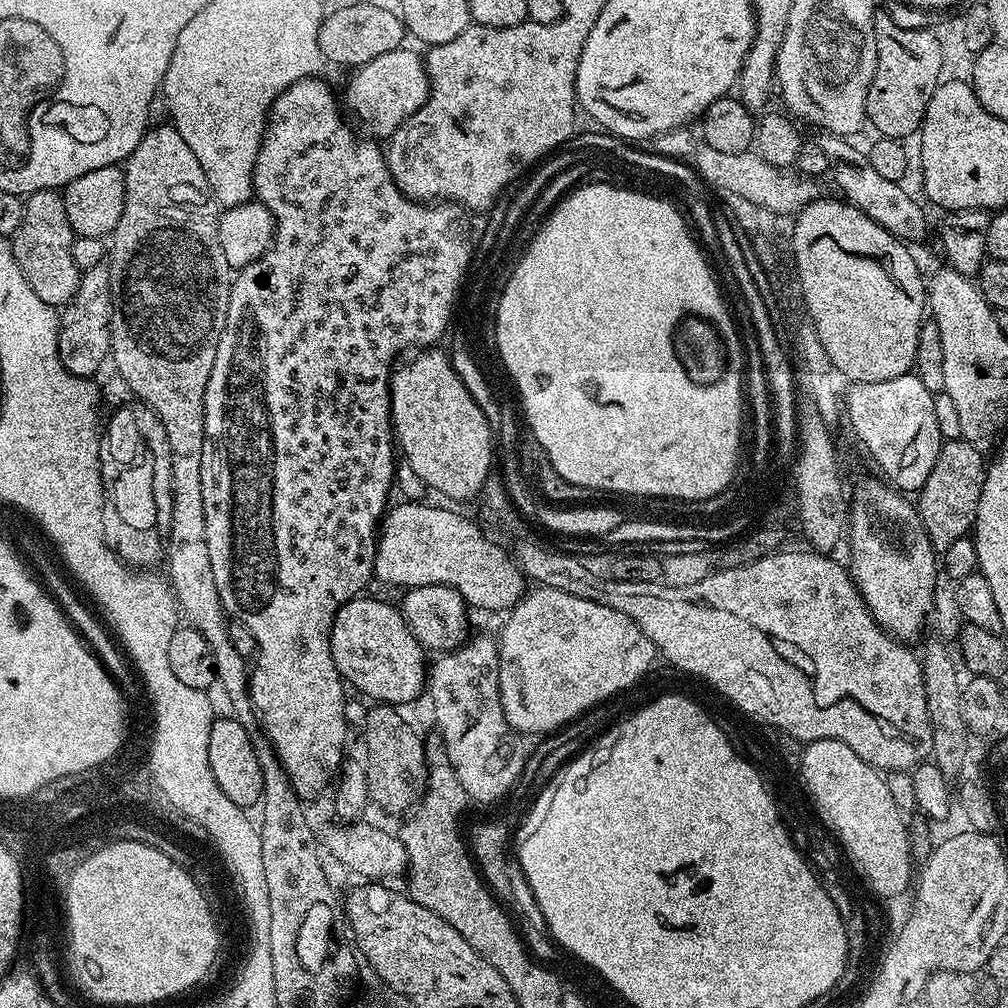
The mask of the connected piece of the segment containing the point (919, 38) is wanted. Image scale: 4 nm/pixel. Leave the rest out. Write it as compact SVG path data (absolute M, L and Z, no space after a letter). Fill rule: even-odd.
M887 11L874 18L874 38L876 69L866 94L867 123L873 124L881 137L890 140L915 137L924 121L926 106L942 82L940 67L944 64L944 52L940 49L940 40L924 28L903 28Z

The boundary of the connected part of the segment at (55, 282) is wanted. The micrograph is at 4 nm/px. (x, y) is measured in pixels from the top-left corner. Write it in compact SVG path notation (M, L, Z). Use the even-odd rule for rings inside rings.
M43 188L27 197L23 201L23 205L22 226L18 226L18 230L13 232L10 237L14 262L18 266L18 270L22 270L26 282L30 282L34 294L38 294L38 298L42 298L42 302L53 306L68 304L72 301L74 294L78 290L82 270L77 266L72 257L74 233L70 226L70 218L66 218L66 206L64 205L63 195L51 188Z

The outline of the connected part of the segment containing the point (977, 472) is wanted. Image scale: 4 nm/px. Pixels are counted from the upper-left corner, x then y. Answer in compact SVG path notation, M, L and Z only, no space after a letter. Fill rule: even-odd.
M964 439L944 440L940 446L940 453L934 462L934 470L930 470L930 478L920 487L918 493L918 511L920 520L924 524L925 532L929 536L937 553L943 554L948 547L957 540L967 537L973 531L976 515L978 514L978 502L982 498L982 486L984 485L984 474L986 471L985 453L974 447Z

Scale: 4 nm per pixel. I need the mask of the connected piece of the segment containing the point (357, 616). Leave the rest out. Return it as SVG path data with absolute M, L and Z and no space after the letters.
M357 598L354 600L346 601L342 607L338 610L338 614L334 618L332 623L332 633L330 634L330 650L332 651L332 657L334 658L334 666L340 671L340 678L344 681L345 685L357 688L364 696L369 696L370 701L379 702L381 705L393 705L403 706L402 704L408 704L411 700L416 700L420 696L420 691L423 693L426 688L426 681L429 679L430 672L426 667L426 660L424 664L424 656L426 656L426 650L418 642L418 638L414 638L414 634L410 630L410 626L404 621L403 611L399 607L396 608L392 604L387 604L384 600L364 600L365 598Z

